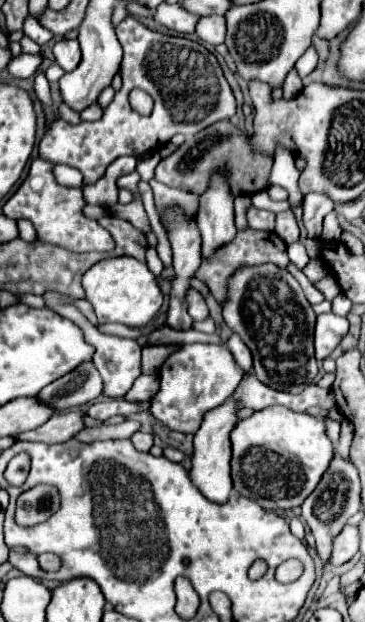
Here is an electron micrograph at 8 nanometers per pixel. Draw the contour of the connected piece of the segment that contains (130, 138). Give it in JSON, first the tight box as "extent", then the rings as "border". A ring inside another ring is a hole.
{"extent":[39,16,235,184],"border":[[[127,16],[117,24],[117,38],[123,49],[122,86],[113,102],[105,108],[103,118],[97,122],[81,122],[77,126],[65,120],[55,120],[39,144],[41,158],[53,158],[53,162],[81,170],[85,184],[97,182],[107,166],[119,156],[139,158],[161,148],[179,132],[193,136],[213,122],[235,114],[235,96],[217,58],[203,44],[155,32],[133,16]],[[137,86],[155,98],[155,108],[149,116],[137,114],[127,102],[127,94]]]}

